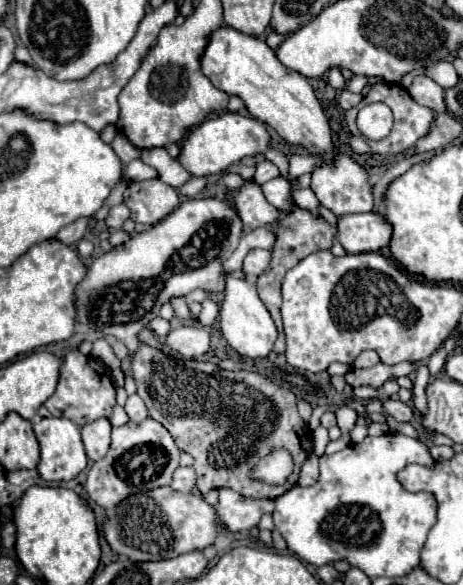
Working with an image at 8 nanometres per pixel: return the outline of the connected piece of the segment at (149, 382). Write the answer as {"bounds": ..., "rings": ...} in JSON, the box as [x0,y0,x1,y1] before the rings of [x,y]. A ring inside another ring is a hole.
{"bounds":[131,343,309,499],"rings":[[[145,343],[133,353],[131,371],[149,415],[175,437],[181,451],[193,457],[197,489],[203,495],[211,489],[229,487],[243,497],[275,499],[297,485],[299,469],[309,455],[309,427],[297,413],[297,397],[291,389],[255,371],[223,371],[215,363],[185,361]],[[271,449],[287,449],[295,461],[293,475],[281,487],[251,481],[247,475],[255,461]]]}

